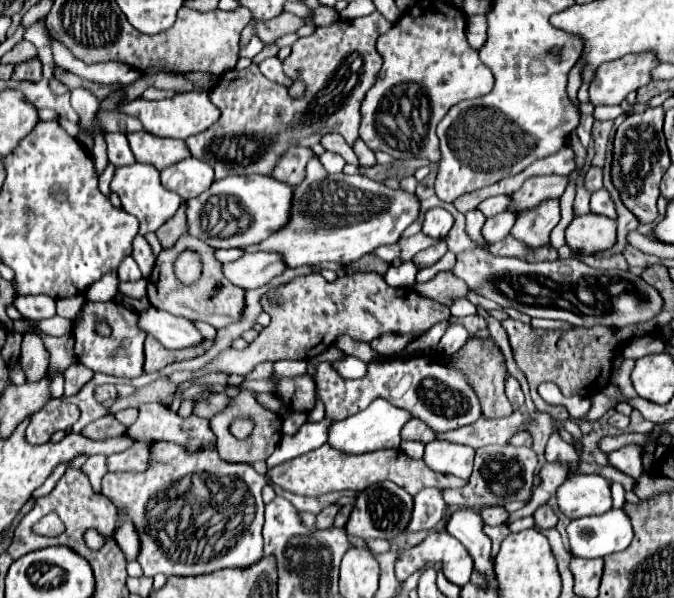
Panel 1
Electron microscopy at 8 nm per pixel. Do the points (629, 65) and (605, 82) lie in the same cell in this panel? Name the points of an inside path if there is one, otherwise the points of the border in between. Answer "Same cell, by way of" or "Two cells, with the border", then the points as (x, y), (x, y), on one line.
Same cell, by way of (617, 72)

